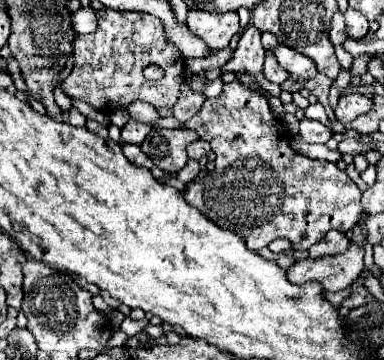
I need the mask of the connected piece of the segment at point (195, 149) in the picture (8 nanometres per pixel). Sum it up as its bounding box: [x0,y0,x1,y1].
[187,139,211,159]

